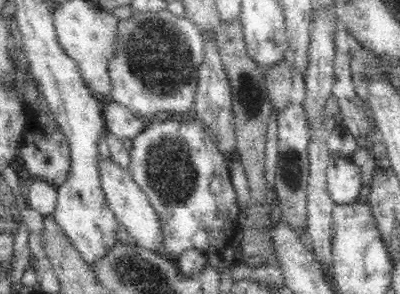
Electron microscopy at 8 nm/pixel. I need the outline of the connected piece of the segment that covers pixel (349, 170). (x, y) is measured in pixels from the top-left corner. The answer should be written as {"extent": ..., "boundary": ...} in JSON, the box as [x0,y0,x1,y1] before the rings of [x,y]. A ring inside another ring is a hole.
{"extent":[326,156,360,207],"boundary":[[[331,156],[326,169],[327,191],[331,201],[339,207],[354,205],[358,201],[360,172],[349,158]]]}

